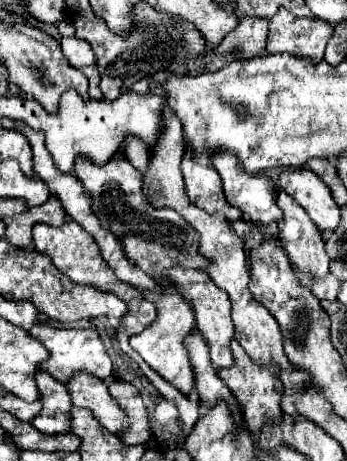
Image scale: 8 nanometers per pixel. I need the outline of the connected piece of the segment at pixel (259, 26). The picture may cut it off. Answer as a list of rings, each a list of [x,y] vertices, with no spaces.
[[[243,18],[235,32],[229,32],[227,38],[219,44],[217,52],[233,52],[239,50],[241,58],[255,58],[265,54],[269,20],[263,18]]]

